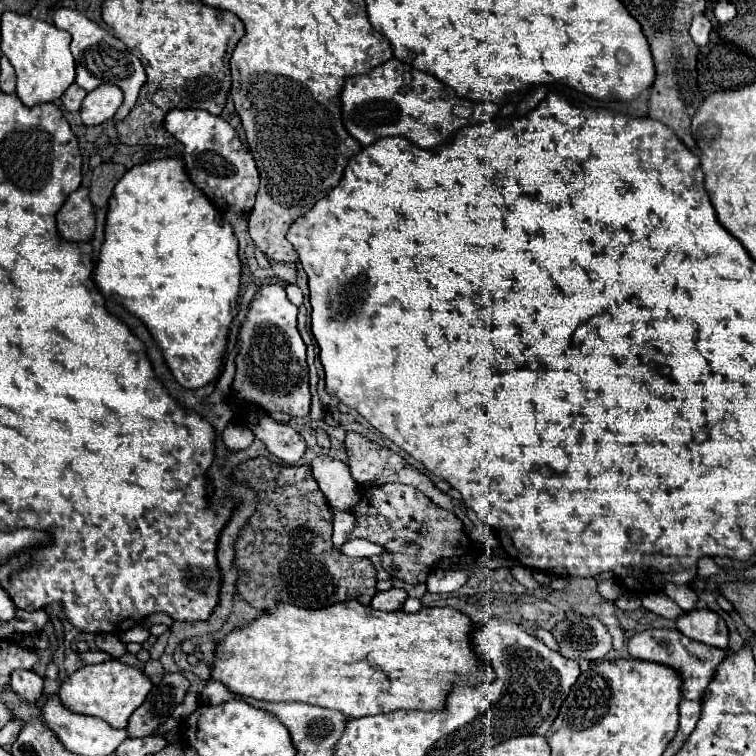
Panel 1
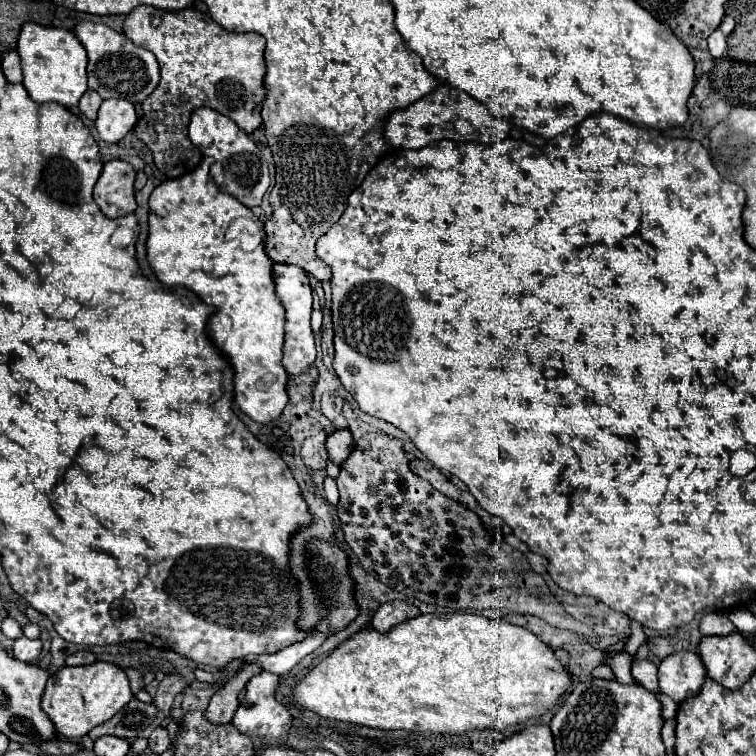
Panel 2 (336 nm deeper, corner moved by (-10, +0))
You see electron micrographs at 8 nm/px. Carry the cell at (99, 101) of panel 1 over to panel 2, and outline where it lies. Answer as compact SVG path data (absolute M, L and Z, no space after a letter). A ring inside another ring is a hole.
M110 98L104 100L100 110L98 110L98 118L96 118L96 130L98 136L108 142L120 142L136 124L136 110L130 102L120 100L120 98Z

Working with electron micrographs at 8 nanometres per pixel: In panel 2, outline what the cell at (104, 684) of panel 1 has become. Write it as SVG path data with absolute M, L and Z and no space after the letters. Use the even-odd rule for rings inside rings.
M92 662L86 666L64 666L54 672L46 682L40 706L60 736L80 738L94 726L110 720L130 698L130 684L122 668L110 662Z

